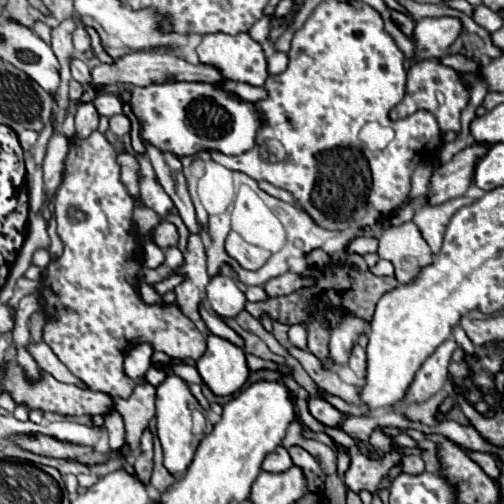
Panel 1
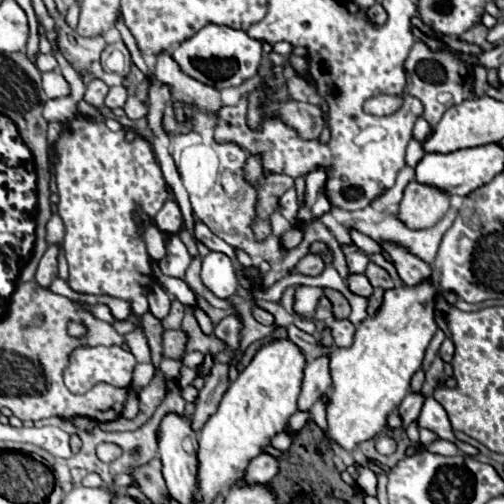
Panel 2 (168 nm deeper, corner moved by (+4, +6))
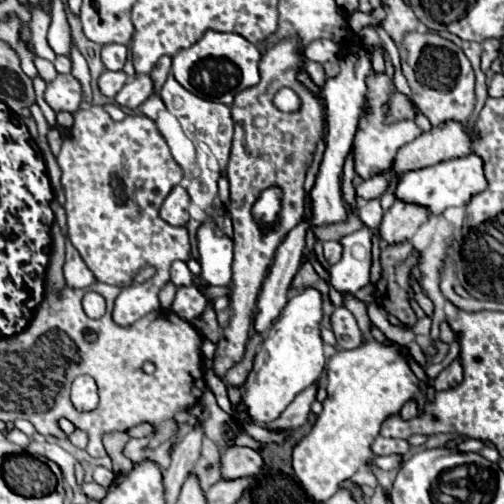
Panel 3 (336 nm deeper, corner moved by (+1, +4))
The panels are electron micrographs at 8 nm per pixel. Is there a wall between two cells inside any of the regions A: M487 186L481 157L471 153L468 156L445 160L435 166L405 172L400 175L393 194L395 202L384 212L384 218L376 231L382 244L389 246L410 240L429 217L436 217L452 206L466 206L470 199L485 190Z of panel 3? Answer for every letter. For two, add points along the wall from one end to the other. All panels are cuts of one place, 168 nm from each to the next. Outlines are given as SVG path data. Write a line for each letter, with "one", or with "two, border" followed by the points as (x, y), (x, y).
A: two, border (395, 199), (420, 206), (429, 216)

